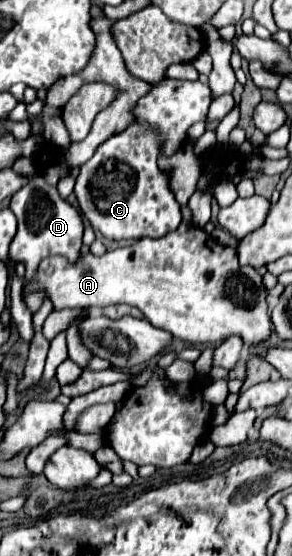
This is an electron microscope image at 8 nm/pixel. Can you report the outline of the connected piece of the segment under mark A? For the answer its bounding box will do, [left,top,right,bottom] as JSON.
[21,224,273,346]

